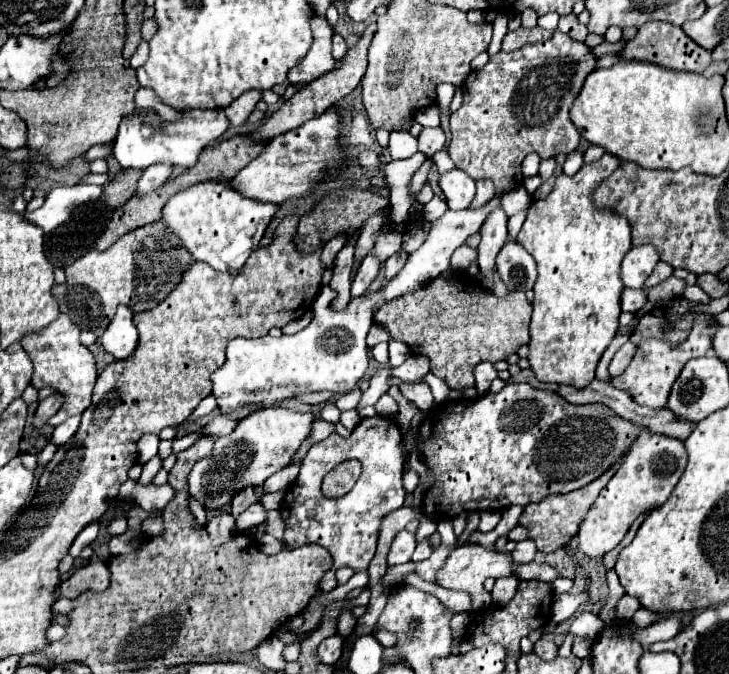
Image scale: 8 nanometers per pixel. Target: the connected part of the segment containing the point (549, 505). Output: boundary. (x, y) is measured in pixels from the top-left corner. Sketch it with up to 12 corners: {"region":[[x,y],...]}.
{"region":[[621,462],[569,494],[527,504],[537,550],[563,548]]}

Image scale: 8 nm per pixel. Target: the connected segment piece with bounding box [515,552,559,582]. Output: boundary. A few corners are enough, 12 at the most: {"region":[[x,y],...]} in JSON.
{"region":[[541,552],[527,566],[515,568],[519,580],[551,582],[559,576]]}

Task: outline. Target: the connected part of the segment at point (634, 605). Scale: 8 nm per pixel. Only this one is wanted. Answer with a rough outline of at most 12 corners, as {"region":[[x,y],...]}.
{"region":[[621,596],[615,616],[631,620],[641,608],[637,598]]}

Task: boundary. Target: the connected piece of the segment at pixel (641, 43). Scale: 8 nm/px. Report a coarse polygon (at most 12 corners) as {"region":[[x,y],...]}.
{"region":[[647,22],[621,56],[703,72],[711,52],[683,28]]}

